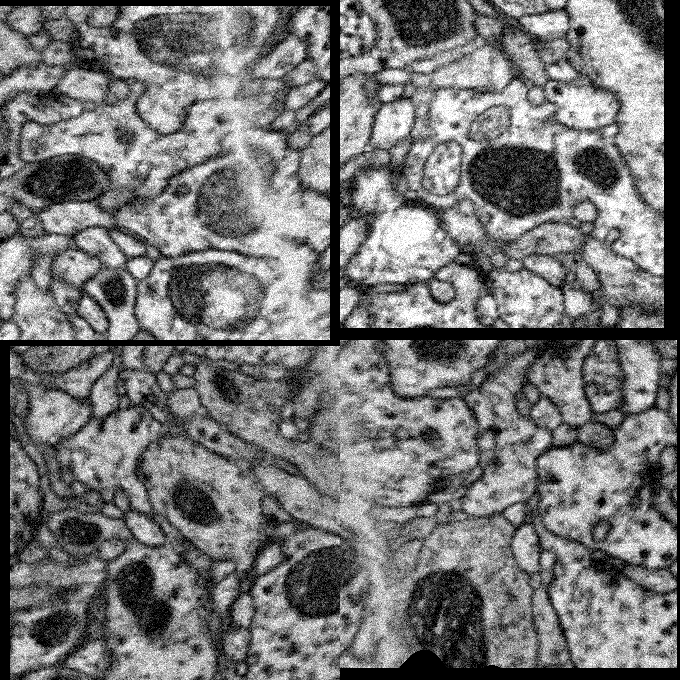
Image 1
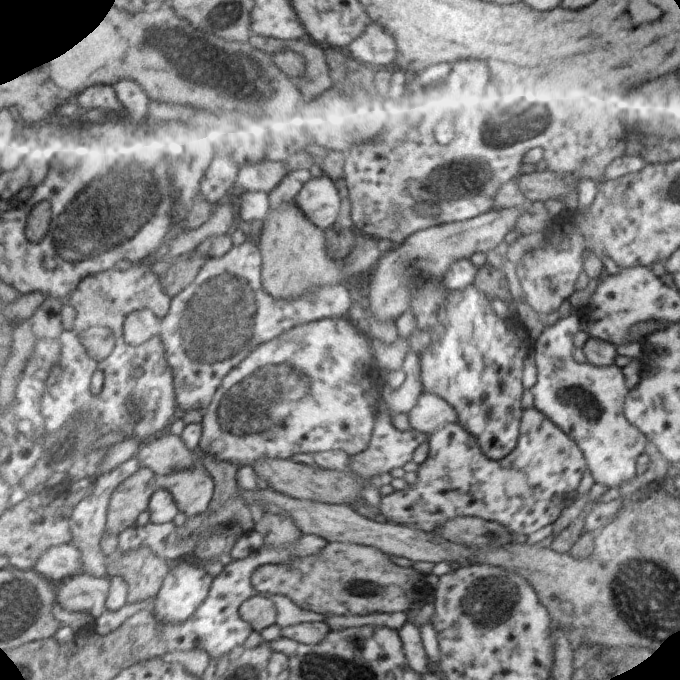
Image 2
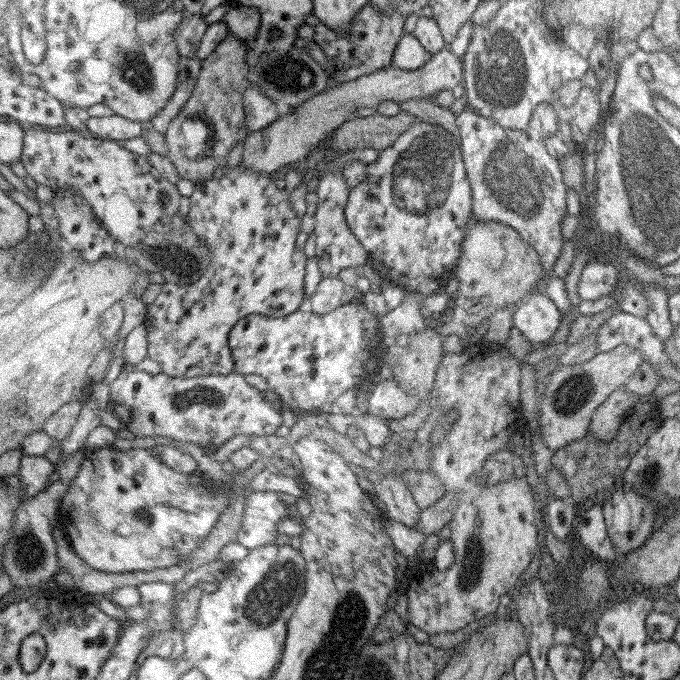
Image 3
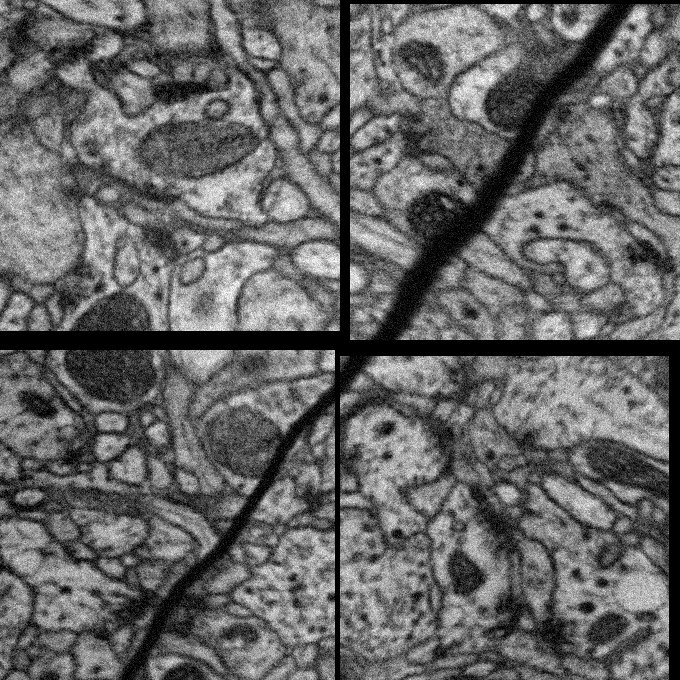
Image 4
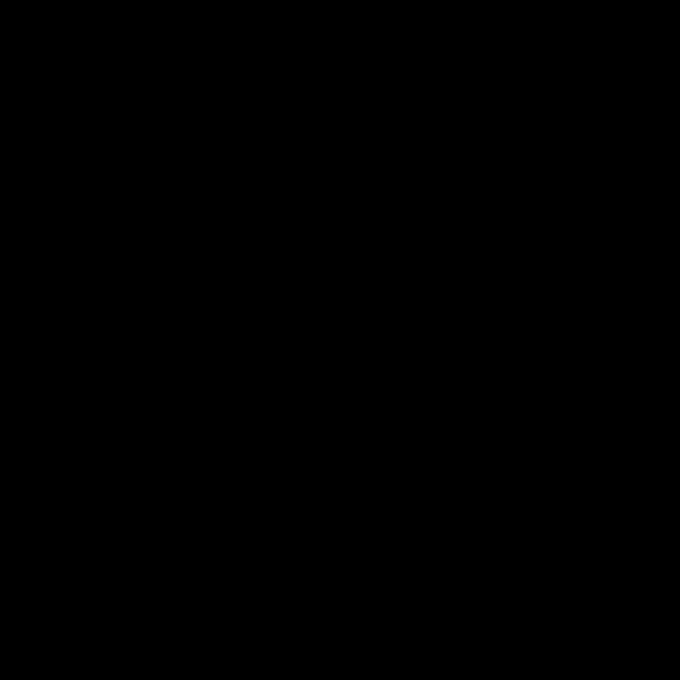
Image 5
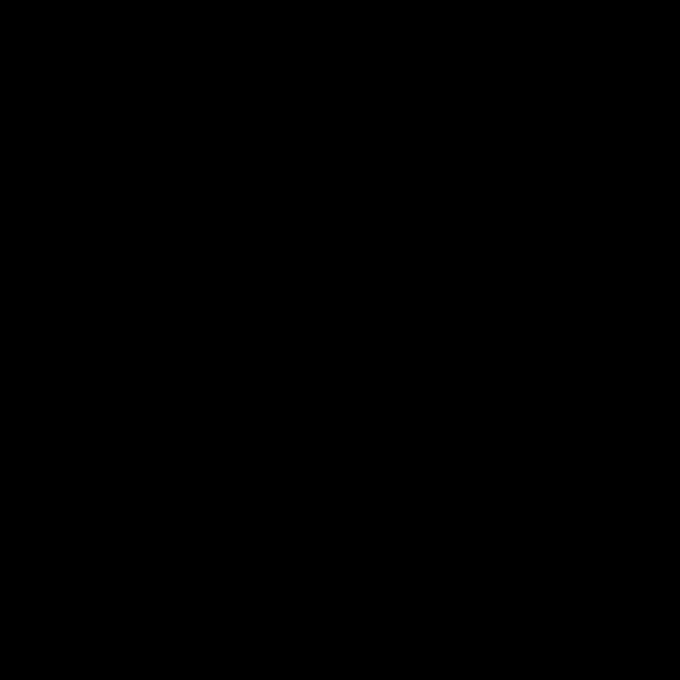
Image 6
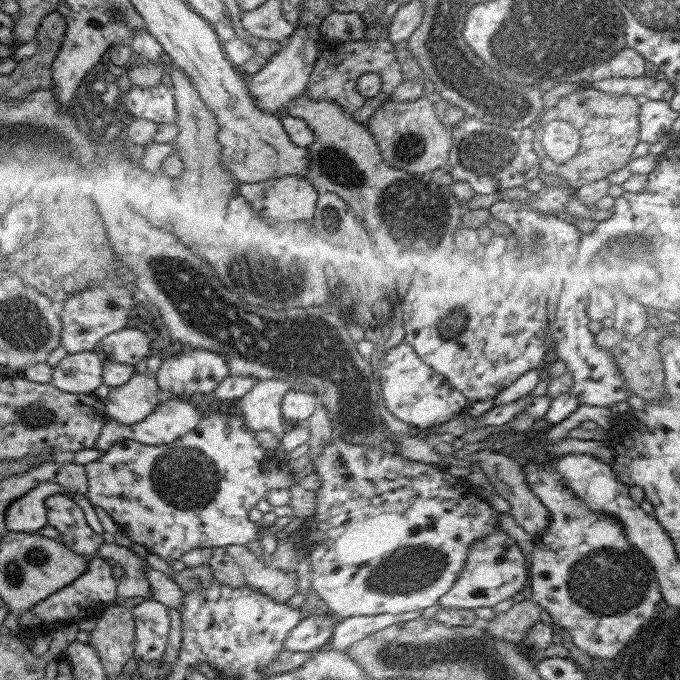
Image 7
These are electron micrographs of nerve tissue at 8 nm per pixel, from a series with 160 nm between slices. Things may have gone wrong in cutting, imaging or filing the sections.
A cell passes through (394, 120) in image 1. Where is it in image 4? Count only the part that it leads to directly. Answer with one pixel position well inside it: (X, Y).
(320, 260)

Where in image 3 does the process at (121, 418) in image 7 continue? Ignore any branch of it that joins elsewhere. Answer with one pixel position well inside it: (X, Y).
(408, 55)

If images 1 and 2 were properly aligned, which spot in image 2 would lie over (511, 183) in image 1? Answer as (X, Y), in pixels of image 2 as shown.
(457, 181)

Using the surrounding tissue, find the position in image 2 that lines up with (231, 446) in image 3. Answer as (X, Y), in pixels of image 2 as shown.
(587, 358)

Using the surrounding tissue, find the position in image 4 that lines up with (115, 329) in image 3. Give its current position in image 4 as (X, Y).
(420, 676)

